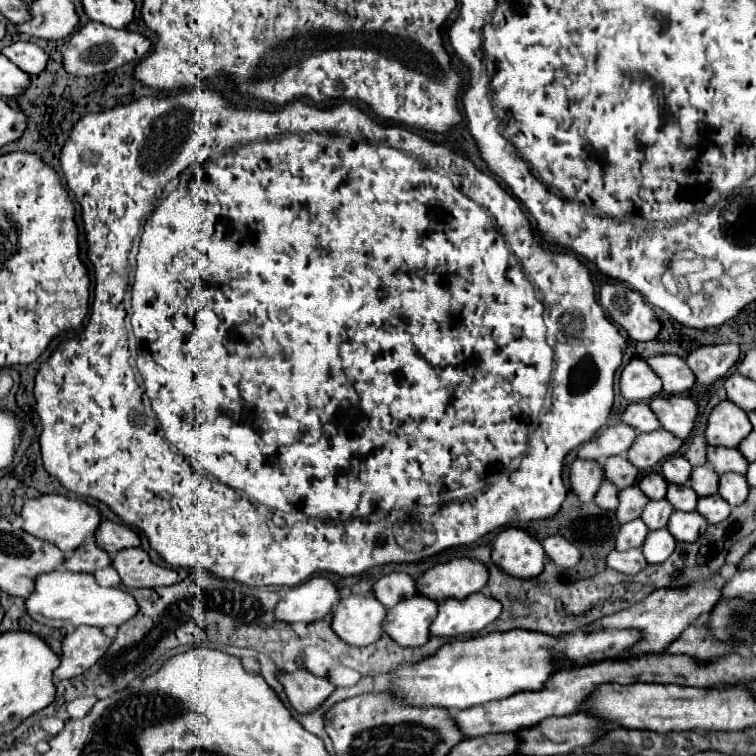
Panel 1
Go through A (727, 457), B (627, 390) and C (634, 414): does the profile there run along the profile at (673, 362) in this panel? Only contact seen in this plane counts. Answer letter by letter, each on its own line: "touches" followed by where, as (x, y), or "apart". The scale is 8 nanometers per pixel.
A: apart
B: touches (655, 374)
C: apart

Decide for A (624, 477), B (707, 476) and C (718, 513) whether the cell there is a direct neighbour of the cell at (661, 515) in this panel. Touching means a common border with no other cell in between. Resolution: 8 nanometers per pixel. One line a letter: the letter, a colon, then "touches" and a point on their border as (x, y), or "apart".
A: apart
B: apart
C: apart

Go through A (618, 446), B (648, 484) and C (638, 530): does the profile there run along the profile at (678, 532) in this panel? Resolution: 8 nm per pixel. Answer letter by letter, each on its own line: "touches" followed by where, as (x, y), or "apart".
A: apart
B: apart
C: apart

